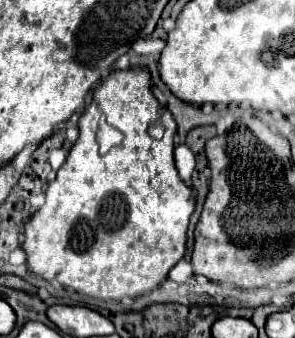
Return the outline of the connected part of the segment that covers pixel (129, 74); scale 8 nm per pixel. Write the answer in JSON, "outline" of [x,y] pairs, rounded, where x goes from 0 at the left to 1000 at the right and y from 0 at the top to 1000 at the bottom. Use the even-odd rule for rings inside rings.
{"outline":[[[441,198],[427,210],[373,210],[373,222],[325,257],[319,293],[271,340],[264,376],[264,417],[237,441],[224,482],[197,500],[190,530],[163,541],[156,601],[81,666],[75,737],[88,743],[95,802],[156,831],[190,825],[217,849],[244,849],[264,867],[346,891],[495,873],[529,855],[569,820],[569,802],[624,760],[631,678],[664,601],[658,559],[610,530],[590,488],[597,358],[515,281],[502,204]],[[339,340],[359,340],[359,358],[420,399],[414,423],[380,435],[359,459],[332,453],[325,423]],[[515,364],[556,370],[556,405],[542,417],[502,399]]]}

